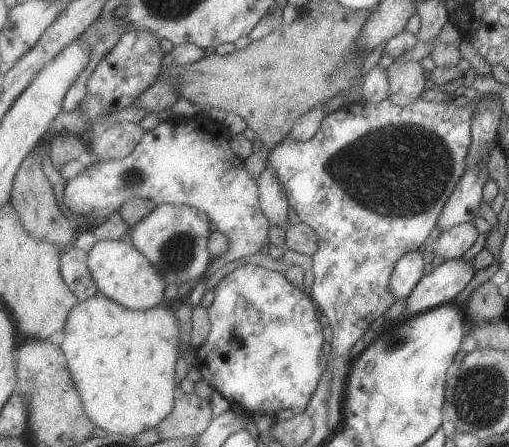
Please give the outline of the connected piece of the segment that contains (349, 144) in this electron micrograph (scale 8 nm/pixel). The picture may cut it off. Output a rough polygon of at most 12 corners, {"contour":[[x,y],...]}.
{"contour":[[343,104],[270,152],[318,232],[333,332],[352,348],[396,302],[464,172],[464,106]]}

